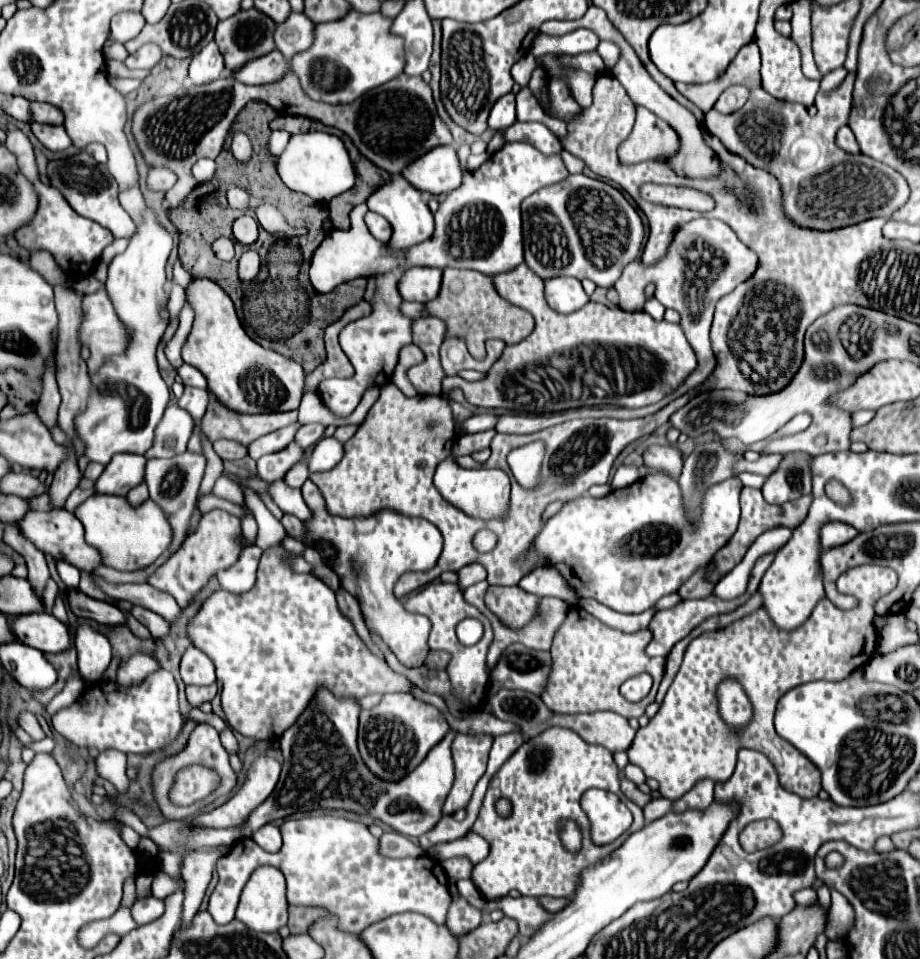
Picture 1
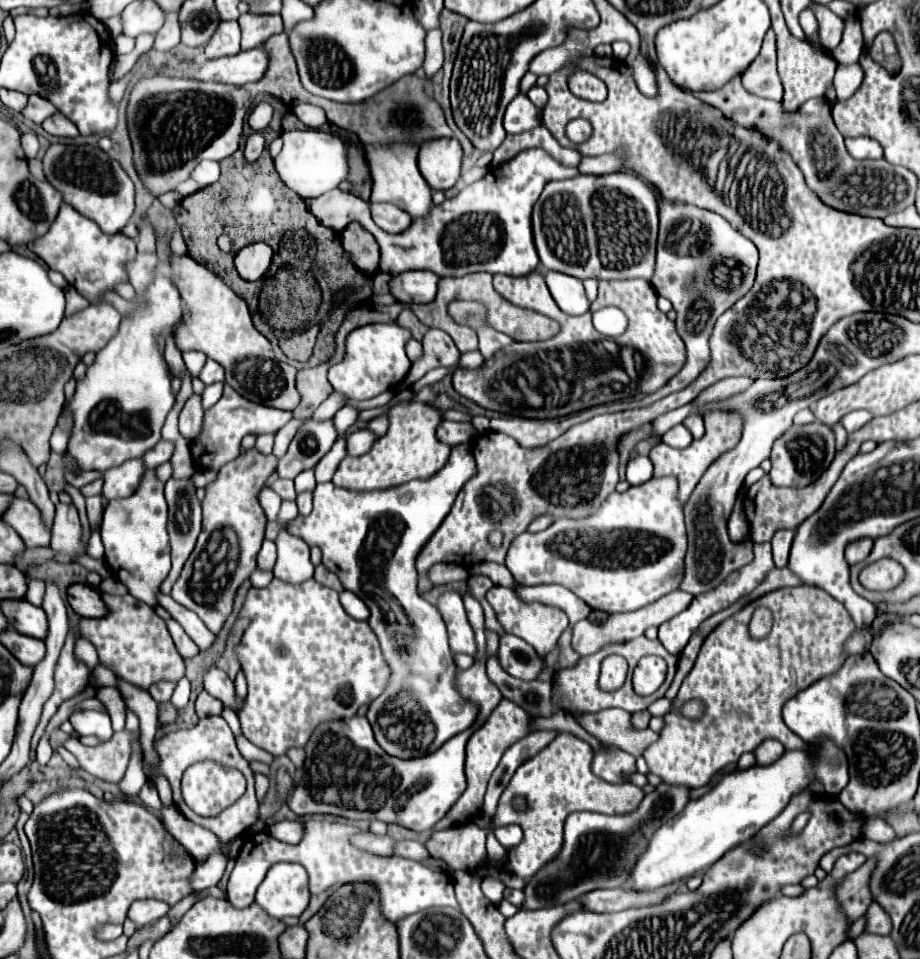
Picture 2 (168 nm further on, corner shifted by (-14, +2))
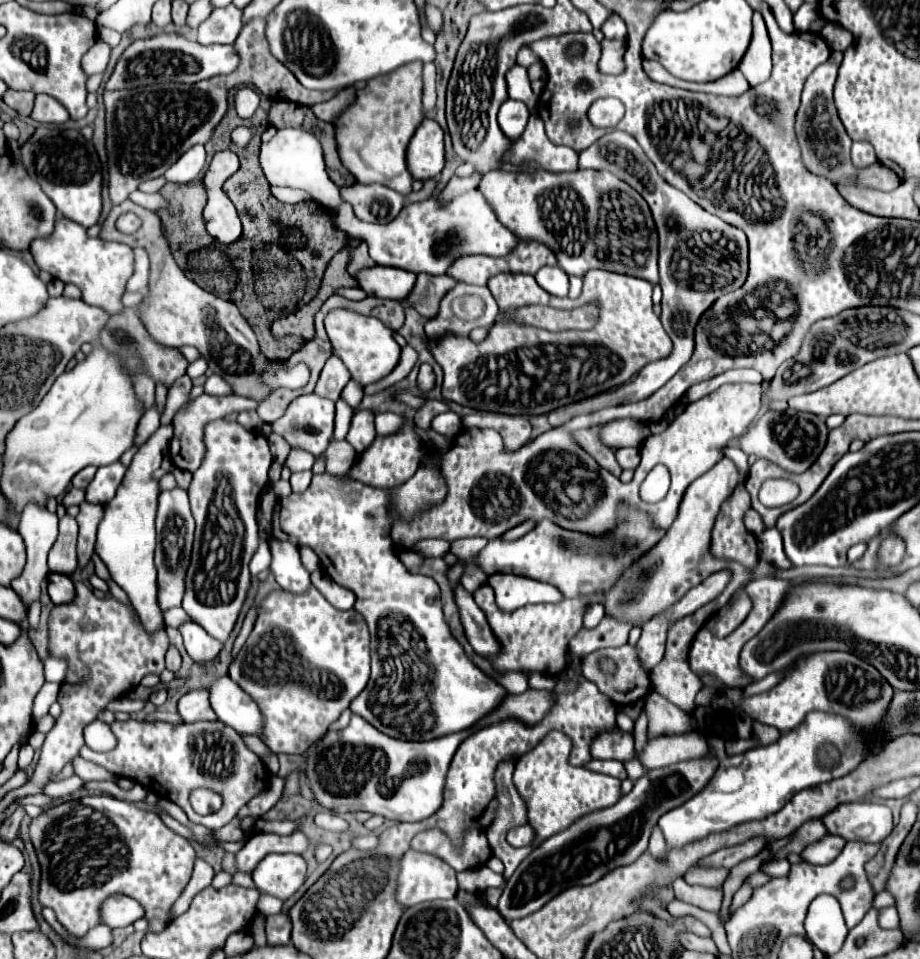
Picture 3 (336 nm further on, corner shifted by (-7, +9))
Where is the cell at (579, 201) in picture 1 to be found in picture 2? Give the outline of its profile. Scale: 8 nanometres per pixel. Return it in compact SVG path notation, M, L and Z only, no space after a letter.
M632 173L550 181L532 211L532 237L544 269L578 279L650 279L656 259L658 205L648 183Z

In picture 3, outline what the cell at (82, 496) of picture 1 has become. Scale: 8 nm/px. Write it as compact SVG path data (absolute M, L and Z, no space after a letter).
M81 502L79 504L79 514L77 514L77 524L79 524L79 544L77 544L77 554L79 554L79 566L85 566L93 554L95 546L95 532L97 524L103 518L103 506L101 504L91 504L91 502Z

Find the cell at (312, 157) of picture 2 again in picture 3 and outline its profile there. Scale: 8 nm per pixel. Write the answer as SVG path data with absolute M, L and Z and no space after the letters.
M303 128L277 130L277 134L271 138L271 142L261 144L259 160L261 160L261 168L271 186L289 186L289 188L307 190L315 198L319 198L325 206L335 206L341 200L339 188L327 176L321 142L315 138L315 134L311 134Z

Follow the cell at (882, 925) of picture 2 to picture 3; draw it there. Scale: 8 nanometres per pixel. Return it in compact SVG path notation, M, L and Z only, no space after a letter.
M893 906L879 910L879 926L881 928L897 928L899 926L899 916Z

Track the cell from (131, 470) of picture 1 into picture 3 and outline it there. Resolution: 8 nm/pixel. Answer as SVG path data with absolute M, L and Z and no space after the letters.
M121 462L99 468L95 478L91 480L91 484L85 490L85 498L89 502L95 502L95 504L109 502L115 496L117 488L119 488L119 484L121 484L121 480L125 476L125 470L127 468Z

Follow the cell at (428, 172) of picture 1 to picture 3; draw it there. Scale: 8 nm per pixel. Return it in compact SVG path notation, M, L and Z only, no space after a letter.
M423 118L407 148L407 166L415 180L437 178L445 168L443 130L435 120Z

